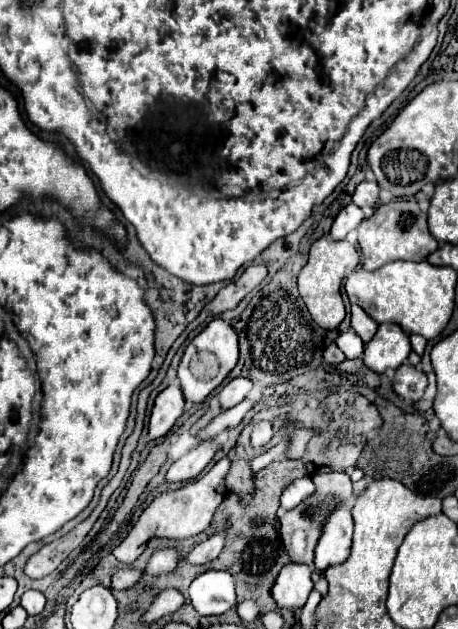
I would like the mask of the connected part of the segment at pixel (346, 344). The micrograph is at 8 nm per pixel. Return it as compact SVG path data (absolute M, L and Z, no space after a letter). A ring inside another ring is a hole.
M353 330L343 332L343 334L337 338L337 346L341 348L341 352L343 352L347 358L359 358L359 356L363 354L363 340L361 340Z

